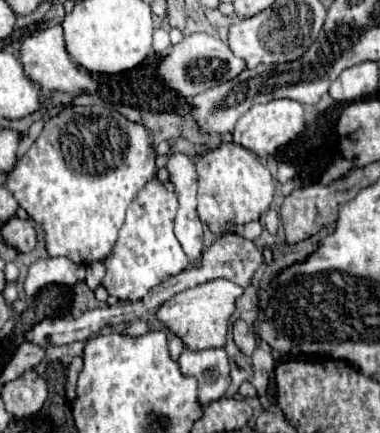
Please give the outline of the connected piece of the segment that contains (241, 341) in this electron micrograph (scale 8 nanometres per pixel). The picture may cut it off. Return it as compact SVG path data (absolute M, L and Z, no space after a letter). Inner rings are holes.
M236 320L234 326L232 326L232 336L234 336L234 342L236 346L246 354L250 356L254 352L254 348L258 346L258 336L250 330L250 326L244 322L244 320Z

